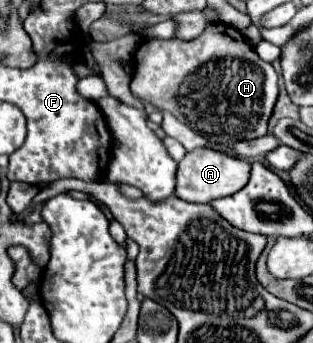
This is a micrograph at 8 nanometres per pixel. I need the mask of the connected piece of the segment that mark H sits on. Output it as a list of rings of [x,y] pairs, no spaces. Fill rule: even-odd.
[[[210,22],[206,24],[206,30],[190,42],[174,38],[172,40],[146,38],[146,42],[136,50],[132,62],[134,76],[130,82],[130,92],[140,100],[154,104],[160,112],[168,110],[172,116],[176,116],[178,122],[206,136],[212,144],[230,146],[234,142],[252,140],[266,134],[268,118],[272,114],[278,96],[278,74],[272,68],[272,64],[258,58],[258,54],[252,50],[252,46],[238,30],[226,24],[222,24],[220,28],[220,24]]]

